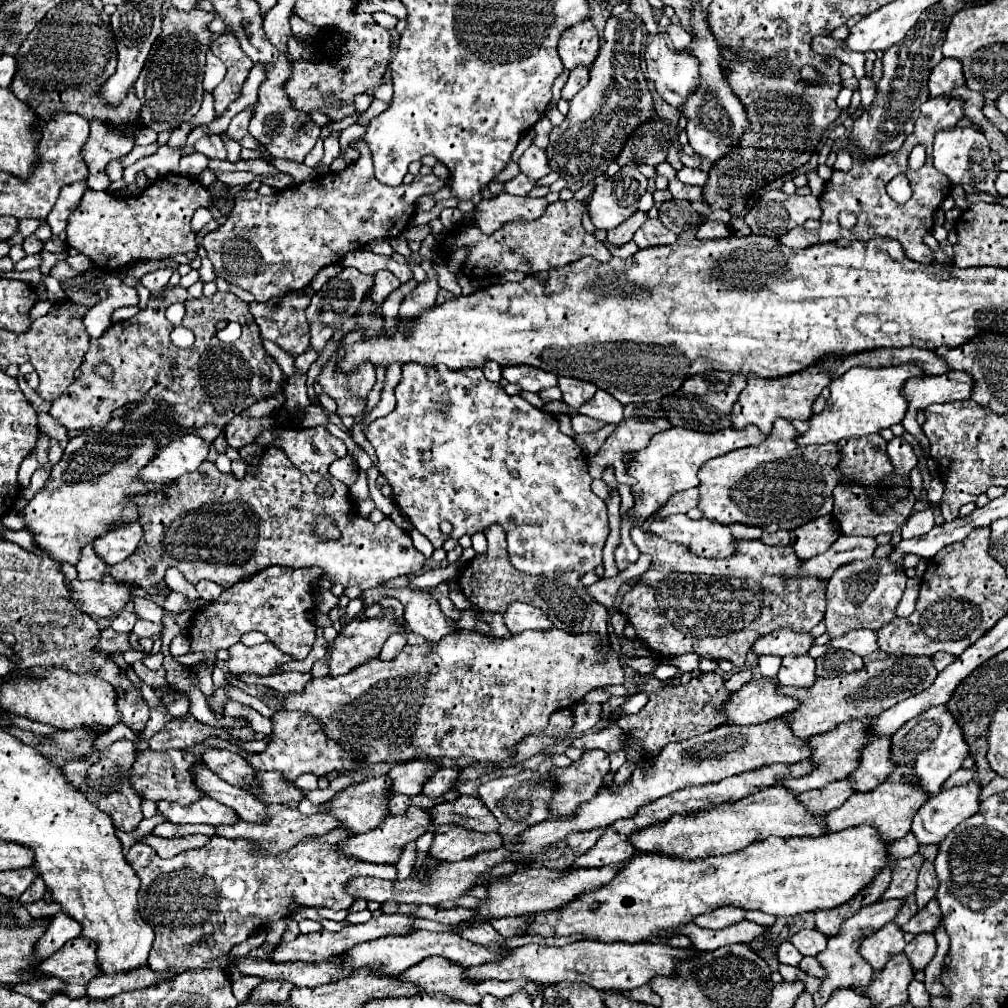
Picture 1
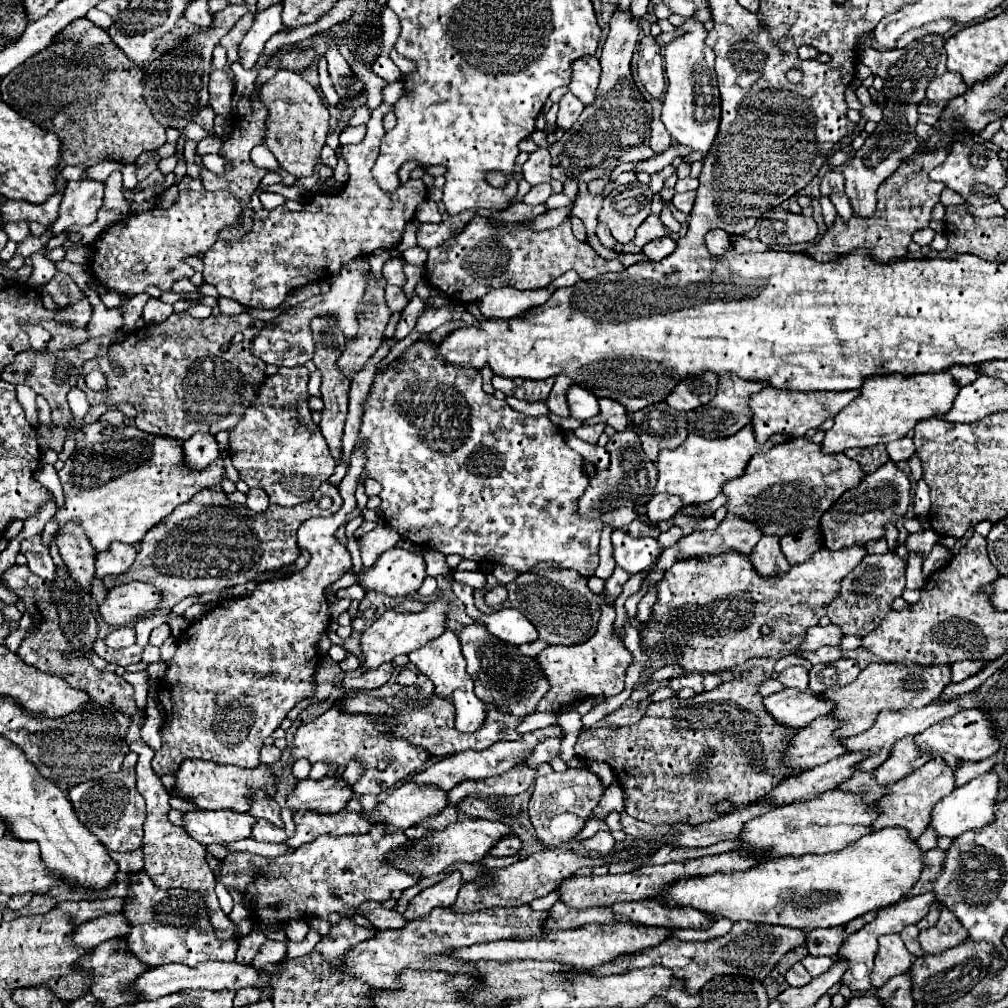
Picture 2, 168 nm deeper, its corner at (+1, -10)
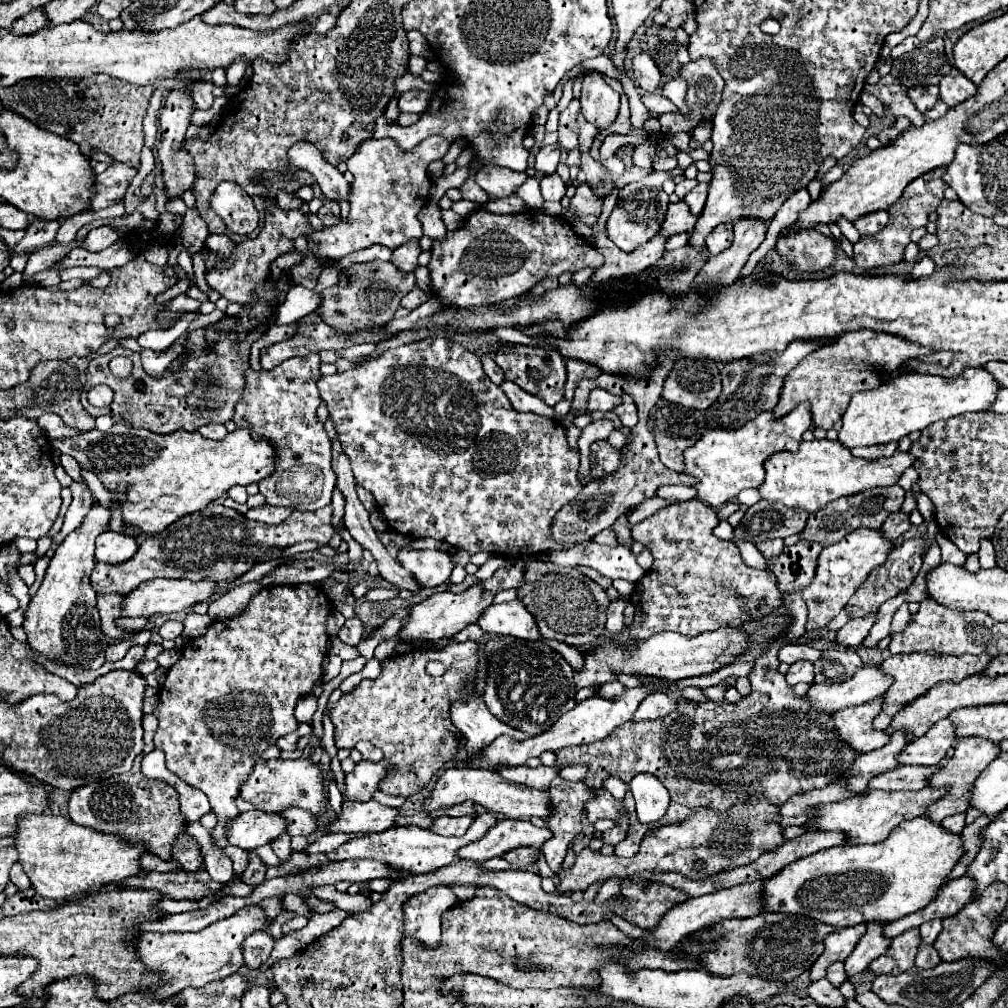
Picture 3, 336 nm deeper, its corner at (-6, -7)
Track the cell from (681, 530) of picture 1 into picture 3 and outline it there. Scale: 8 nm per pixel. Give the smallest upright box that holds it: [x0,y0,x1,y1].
[543,541,645,583]

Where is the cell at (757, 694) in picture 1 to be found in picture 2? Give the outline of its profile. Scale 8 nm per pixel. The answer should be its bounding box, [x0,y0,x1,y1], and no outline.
[764,688,832,730]

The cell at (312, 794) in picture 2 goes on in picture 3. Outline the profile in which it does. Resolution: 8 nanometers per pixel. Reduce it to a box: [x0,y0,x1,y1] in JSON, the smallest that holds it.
[345,759,393,801]

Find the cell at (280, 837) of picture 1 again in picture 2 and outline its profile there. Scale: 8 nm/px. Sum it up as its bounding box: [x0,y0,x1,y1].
[282,812,370,848]

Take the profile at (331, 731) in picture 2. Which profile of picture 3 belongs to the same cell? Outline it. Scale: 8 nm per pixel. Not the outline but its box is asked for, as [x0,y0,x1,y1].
[331,641,479,795]

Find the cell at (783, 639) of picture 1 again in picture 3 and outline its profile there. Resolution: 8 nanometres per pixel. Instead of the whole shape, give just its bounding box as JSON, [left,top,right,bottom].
[837,613,877,647]

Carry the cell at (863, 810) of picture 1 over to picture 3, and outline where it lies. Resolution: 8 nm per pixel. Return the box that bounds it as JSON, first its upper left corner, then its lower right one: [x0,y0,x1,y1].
[927,737,999,823]

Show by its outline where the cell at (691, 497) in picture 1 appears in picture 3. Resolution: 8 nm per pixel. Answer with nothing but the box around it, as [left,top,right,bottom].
[737,489,761,505]

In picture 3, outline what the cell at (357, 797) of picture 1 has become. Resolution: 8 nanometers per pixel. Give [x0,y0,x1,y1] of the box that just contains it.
[423,769,553,821]

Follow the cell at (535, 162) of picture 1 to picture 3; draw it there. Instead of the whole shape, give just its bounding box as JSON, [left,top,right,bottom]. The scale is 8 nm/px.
[535,145,561,175]

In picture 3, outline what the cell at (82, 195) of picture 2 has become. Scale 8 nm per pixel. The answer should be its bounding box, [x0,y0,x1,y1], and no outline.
[91,163,137,209]

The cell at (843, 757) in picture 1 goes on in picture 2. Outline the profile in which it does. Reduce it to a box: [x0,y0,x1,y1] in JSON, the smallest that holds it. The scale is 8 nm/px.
[842,694,978,772]

